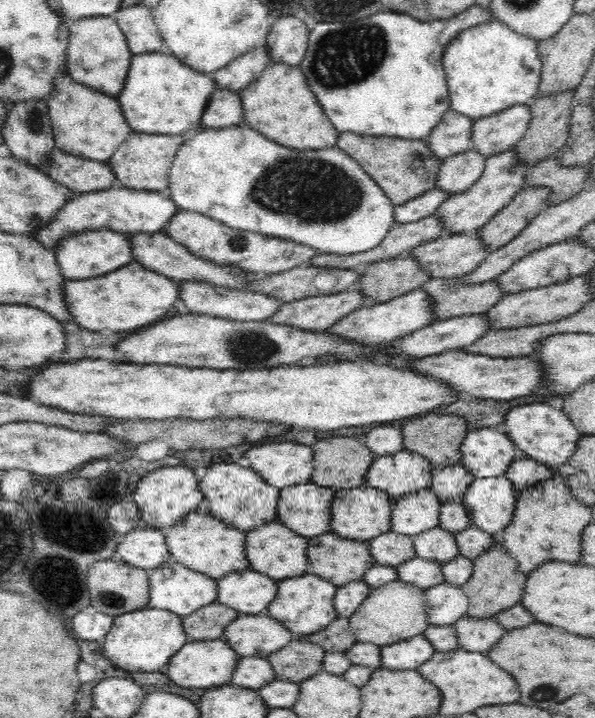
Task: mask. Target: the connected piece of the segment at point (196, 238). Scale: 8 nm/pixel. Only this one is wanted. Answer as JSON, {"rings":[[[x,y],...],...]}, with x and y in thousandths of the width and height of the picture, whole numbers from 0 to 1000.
{"rings":[[[301,292],[277,315],[279,326],[309,341],[331,358],[363,368],[393,368],[427,386],[454,384],[487,373],[514,369],[536,354],[531,347],[491,334],[442,327],[432,323],[387,318],[353,302],[323,294]]]}

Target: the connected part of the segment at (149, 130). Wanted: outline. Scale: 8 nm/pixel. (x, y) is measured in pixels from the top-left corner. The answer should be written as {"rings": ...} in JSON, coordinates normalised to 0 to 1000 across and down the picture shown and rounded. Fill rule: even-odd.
{"rings":[[[274,70],[271,72],[225,77],[222,89],[218,89],[215,109],[212,109],[212,120],[198,131],[198,139],[202,139],[202,148],[205,148],[208,164],[212,164],[212,170],[218,173],[222,181],[245,184],[245,187],[309,187],[318,189],[336,180],[336,175],[333,175],[336,173],[336,164],[339,164],[343,152],[353,139],[353,132],[361,123],[363,117],[358,102],[343,103],[333,100],[313,92],[292,77]]]}

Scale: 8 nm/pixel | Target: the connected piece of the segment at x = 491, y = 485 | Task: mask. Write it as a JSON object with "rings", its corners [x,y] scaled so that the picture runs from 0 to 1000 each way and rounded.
{"rings":[[[849,662],[829,666],[798,666],[773,696],[783,706],[790,727],[813,741],[839,747],[857,730],[869,703],[871,685]]]}

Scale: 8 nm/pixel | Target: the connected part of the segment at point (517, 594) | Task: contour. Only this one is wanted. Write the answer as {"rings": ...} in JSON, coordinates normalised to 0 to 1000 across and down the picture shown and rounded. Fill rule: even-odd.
{"rings":[[[837,756],[824,759],[812,770],[795,780],[793,802],[775,816],[787,829],[788,845],[785,855],[795,861],[830,861],[837,852],[874,840],[884,813],[884,798],[874,794],[871,781]]]}

